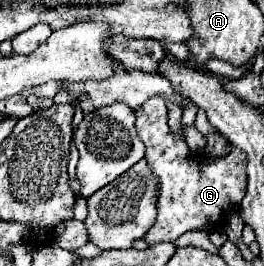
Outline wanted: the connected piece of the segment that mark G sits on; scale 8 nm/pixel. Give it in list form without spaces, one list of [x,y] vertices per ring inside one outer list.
[[[160,95],[148,99],[134,113],[138,135],[146,145],[146,159],[152,165],[154,175],[160,179],[158,217],[144,235],[146,243],[154,245],[160,241],[176,241],[186,231],[208,229],[240,207],[240,201],[246,195],[246,153],[232,149],[230,155],[214,163],[206,163],[204,157],[190,153],[186,141],[172,135],[168,129],[166,101]]]

